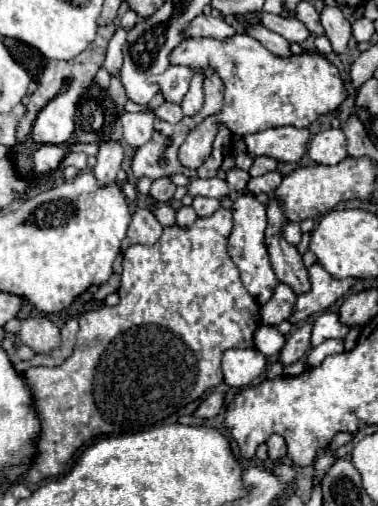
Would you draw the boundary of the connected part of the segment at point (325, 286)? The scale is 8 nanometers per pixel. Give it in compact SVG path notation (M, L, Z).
M322 266L310 268L310 284L312 290L308 294L298 294L294 300L292 314L288 316L290 324L300 324L304 318L310 318L322 310L326 310L330 304L334 304L340 296L344 296L352 286L354 278L334 280Z

